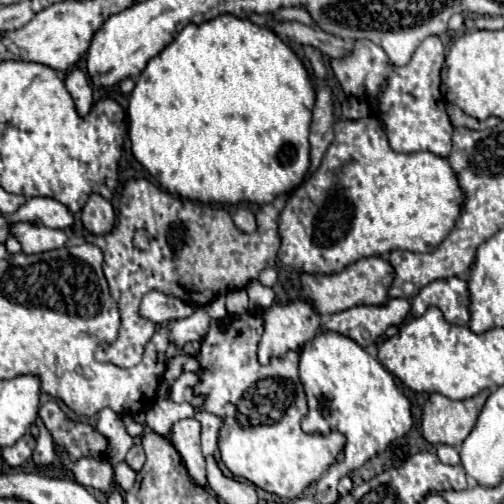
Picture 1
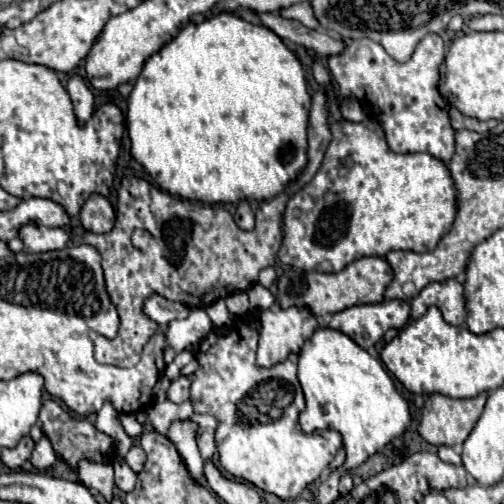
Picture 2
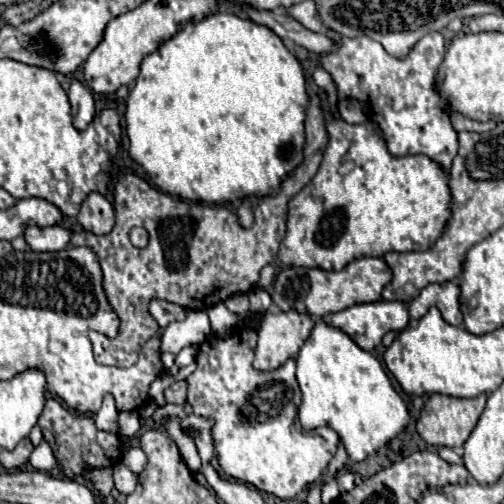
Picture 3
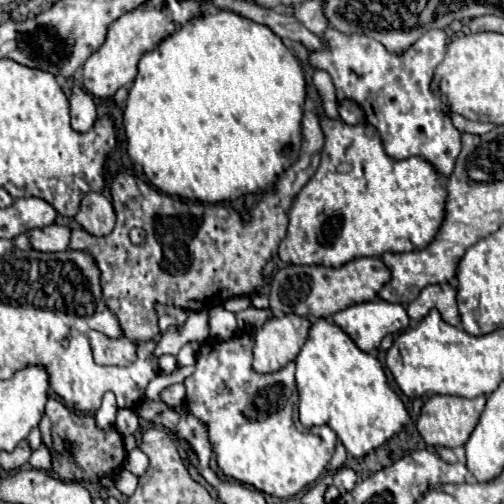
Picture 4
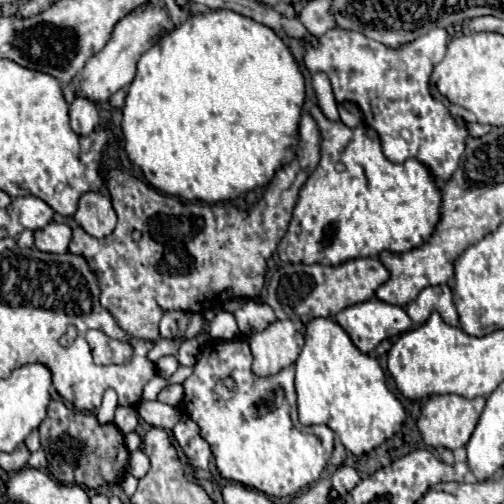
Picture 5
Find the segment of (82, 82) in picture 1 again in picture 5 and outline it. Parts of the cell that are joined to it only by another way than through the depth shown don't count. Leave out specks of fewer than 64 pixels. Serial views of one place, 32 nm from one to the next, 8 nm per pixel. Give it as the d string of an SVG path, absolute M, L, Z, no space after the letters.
M76 96L70 104L70 126L76 134L86 136L98 124L98 110L92 100L84 100L84 96Z

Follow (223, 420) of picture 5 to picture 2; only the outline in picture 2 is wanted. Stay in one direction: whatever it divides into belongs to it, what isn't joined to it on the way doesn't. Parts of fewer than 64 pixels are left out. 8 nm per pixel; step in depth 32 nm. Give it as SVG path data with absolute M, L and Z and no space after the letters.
M238 316L236 322L224 330L212 328L212 332L200 342L196 354L198 370L192 374L192 404L194 412L212 414L218 418L216 446L220 452L220 464L240 480L248 480L264 492L276 494L282 500L294 500L300 492L314 484L322 470L334 460L336 452L342 448L342 436L336 430L328 432L302 432L298 418L306 406L302 386L298 382L298 354L288 354L288 358L272 368L256 366L256 346L260 336L260 318L258 316Z

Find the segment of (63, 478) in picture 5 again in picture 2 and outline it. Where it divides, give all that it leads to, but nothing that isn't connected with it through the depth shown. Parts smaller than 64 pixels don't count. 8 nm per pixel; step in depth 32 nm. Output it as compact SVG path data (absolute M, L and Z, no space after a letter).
M48 400L48 402L42 404L42 408L40 408L40 424L42 424L46 436L50 438L50 442L52 442L52 446L54 446L56 454L58 454L70 468L76 468L76 464L78 464L82 458L92 460L92 462L106 462L106 456L104 456L104 454L112 454L114 442L112 442L110 436L98 432L98 430L94 428L94 424L90 424L88 420L74 420L74 418L70 418L70 414L64 412L64 410L60 408L60 404L54 402L54 400Z

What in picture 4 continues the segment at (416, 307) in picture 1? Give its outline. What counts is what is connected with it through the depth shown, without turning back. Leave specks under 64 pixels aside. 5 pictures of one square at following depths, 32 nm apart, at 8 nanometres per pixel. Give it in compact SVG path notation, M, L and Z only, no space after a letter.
M430 284L426 286L416 300L408 304L408 316L420 322L432 308L438 308L442 318L452 324L460 326L460 312L456 306L456 288L452 284Z

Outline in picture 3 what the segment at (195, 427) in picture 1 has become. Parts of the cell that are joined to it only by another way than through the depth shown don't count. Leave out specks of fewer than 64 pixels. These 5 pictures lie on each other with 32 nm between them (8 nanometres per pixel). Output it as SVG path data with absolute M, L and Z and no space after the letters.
M170 422L168 424L168 436L176 442L186 466L190 468L190 472L200 472L200 456L194 444L194 438L180 426L180 422Z

